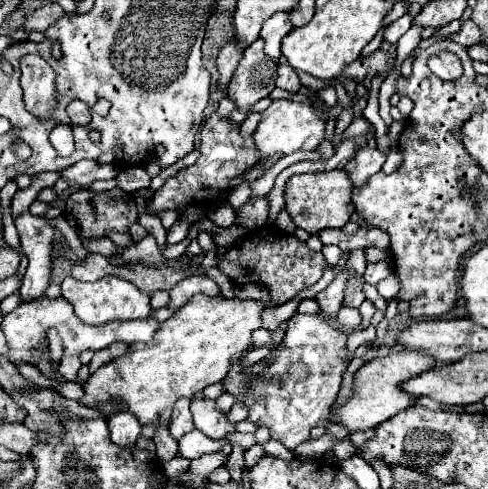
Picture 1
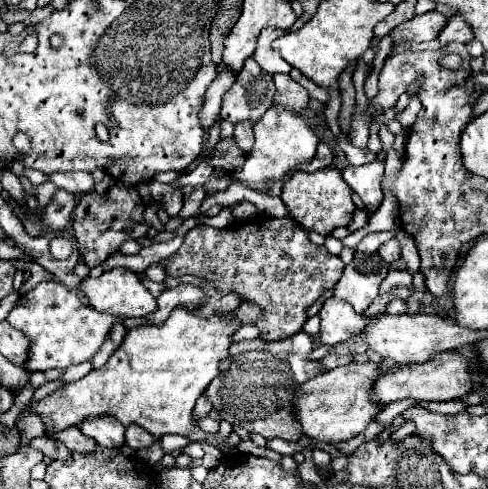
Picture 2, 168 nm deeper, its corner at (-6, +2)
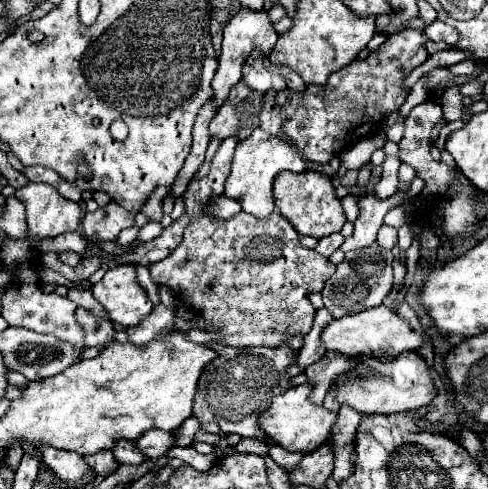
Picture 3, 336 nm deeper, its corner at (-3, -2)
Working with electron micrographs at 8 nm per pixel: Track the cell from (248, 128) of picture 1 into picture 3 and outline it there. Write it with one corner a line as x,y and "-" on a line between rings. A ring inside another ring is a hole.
224,140
212,158
208,174
188,184
182,200
192,222
186,226
180,246
164,260
152,264
150,274
154,282
168,286
176,294
176,298
188,302
202,316
206,322
206,332
218,332
222,336
220,344
236,348
280,346
286,344
290,336
306,336
310,332
316,310
308,296
312,292
322,292
324,282
332,276
336,266
328,258
320,256
316,250
304,248
298,240
298,232
292,228
292,224
288,224
288,220
284,220
284,216
280,216
280,212
272,212
268,220
256,220
248,214
244,214
244,218
242,214
238,214
224,220
206,212
208,204
224,190
224,180
228,178
228,168
236,144
238,140

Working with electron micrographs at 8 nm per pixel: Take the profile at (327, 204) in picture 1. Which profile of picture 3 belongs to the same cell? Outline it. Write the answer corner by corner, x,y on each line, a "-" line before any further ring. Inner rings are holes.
286,170
278,172
274,178
274,204
280,210
280,214
302,236
312,236
320,240
328,234
340,232
346,222
346,216
340,200
336,198
332,180
320,172
312,172
312,170
306,170
302,174
292,174

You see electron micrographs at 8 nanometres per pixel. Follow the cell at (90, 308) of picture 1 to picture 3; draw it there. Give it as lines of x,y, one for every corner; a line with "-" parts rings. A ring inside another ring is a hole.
134,264
110,268
104,278
92,286
92,294
106,308
110,320
126,328
136,326
152,310
152,302
136,280

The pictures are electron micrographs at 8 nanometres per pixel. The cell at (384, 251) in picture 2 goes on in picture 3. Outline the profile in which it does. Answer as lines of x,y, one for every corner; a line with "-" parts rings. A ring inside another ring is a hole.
384,224
384,226
380,228
380,232
378,232
378,244
380,244
380,248
384,248
384,250
392,250
392,248
396,246
396,242
398,242
396,228

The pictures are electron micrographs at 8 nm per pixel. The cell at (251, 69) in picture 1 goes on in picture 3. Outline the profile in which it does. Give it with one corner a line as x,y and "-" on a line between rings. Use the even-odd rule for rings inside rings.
238,82
232,90
228,100
216,112
214,120
210,122
210,136
224,140
224,138
248,138
258,128
258,114
262,108
262,96
244,88
244,82

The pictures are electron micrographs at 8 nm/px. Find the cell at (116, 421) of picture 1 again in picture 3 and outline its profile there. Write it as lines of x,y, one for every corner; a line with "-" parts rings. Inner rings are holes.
156,430
146,432
146,434
140,436
140,440
136,442
136,446
144,452
144,456
146,456
146,458
152,458
152,460
166,456
168,450
170,450
174,444
176,444
174,436
170,436
168,432
156,432

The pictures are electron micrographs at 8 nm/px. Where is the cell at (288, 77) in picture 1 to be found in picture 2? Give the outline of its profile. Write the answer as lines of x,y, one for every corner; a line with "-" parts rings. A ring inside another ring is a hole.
275,74
275,104
283,104
287,108
291,108
293,112
303,112
303,108
309,102
309,94
307,90
297,84
289,74

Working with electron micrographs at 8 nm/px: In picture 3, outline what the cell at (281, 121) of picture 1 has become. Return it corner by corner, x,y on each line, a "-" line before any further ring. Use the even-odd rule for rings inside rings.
256,128
246,140
238,142
238,146
234,150
232,170
230,170
230,176
226,180
224,196
236,200
242,206
244,212
248,212
248,214
252,214
256,218
268,218
274,212
272,182
274,182
274,176
280,170
304,172
306,162
300,156
300,152
296,152
296,148
292,148
292,144
288,144
286,140
280,140
276,136
270,136
264,130

